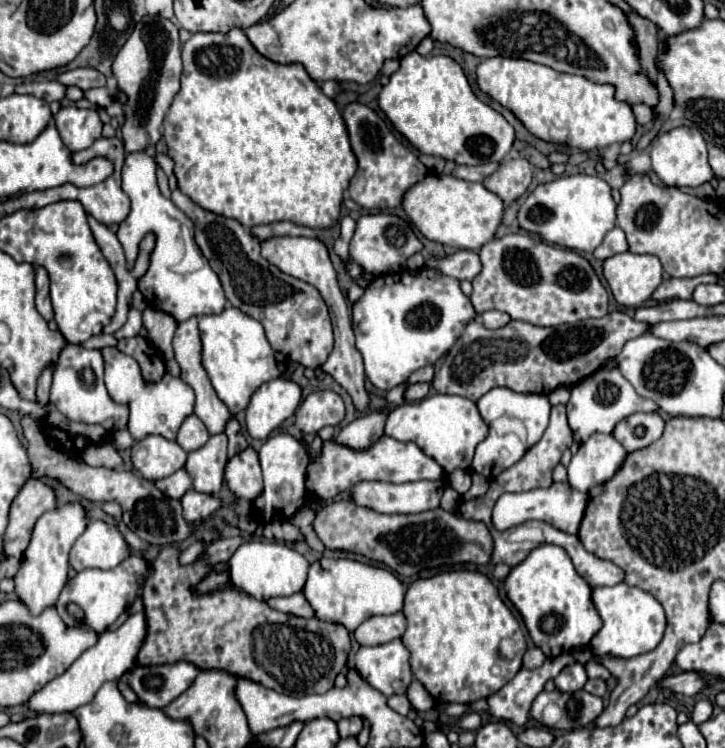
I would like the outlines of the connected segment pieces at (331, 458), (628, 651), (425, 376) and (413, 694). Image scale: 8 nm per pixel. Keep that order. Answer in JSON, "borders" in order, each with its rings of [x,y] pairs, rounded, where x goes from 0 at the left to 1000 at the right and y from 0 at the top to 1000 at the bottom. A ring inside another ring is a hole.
{"borders":[[[[527,582],[510,600],[505,603],[486,603],[480,598],[466,595],[463,590],[450,590],[441,608],[433,619],[425,622],[422,654],[428,662],[441,667],[458,667],[466,659],[480,656],[494,643],[535,643],[535,646],[563,646],[579,640],[607,640],[610,624],[590,608],[577,600],[571,592],[554,592],[541,584]]],[[[852,779],[844,785],[817,787],[817,806],[830,828],[828,844],[814,857],[814,868],[822,876],[869,881],[899,870],[910,860],[919,841],[919,825],[913,809],[897,793],[863,779]]],[[[590,488],[590,491],[582,491],[582,493],[571,496],[557,512],[560,512],[560,515],[571,515],[571,512],[593,512],[596,504],[599,504],[599,491]]],[[[574,908],[566,913],[560,929],[563,929],[568,945],[577,948],[577,951],[590,951],[590,948],[596,948],[601,943],[599,934],[593,932],[593,926],[585,921],[585,916],[579,910],[574,910]]]]}

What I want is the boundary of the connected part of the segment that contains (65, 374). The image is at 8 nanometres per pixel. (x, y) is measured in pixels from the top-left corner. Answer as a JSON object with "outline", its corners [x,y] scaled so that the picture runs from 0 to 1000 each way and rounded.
{"outline":[[[91,461],[77,485],[72,517],[69,517],[69,539],[97,563],[113,566],[135,566],[146,576],[166,576],[177,566],[177,541],[160,539],[143,515],[143,480],[135,467],[116,467],[110,461]]]}

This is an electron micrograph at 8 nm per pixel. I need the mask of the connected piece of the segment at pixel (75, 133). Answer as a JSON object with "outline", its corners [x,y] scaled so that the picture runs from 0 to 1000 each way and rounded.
{"outline":[[[86,143],[74,159],[88,194],[102,205],[121,199],[132,186],[141,183],[141,162],[127,146]]]}

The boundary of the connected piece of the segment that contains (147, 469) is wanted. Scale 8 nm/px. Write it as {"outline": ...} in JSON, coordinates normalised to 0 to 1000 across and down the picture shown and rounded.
{"outline":[[[207,582],[182,595],[182,622],[207,643],[218,643],[251,627],[257,611],[259,606],[243,590],[232,590],[218,582]]]}

